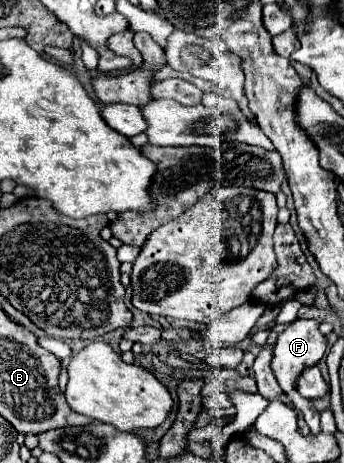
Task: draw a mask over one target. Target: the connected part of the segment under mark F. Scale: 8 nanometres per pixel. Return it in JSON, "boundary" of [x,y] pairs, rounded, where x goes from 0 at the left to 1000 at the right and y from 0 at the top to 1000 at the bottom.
{"boundary":[[[866,687],[860,695],[849,695],[802,734],[802,747],[797,747],[797,773],[791,773],[791,799],[797,799],[797,812],[808,821],[808,829],[820,834],[826,851],[849,864],[849,877],[860,886],[878,890],[884,898],[884,911],[895,916],[901,933],[907,937],[924,937],[930,933],[930,890],[913,881],[907,864],[884,860],[878,851],[866,851],[860,842],[860,821],[866,812],[901,795],[901,790],[919,790],[924,778],[942,769],[948,760],[948,726],[924,713],[924,695],[919,691],[884,691],[884,687]]]}

